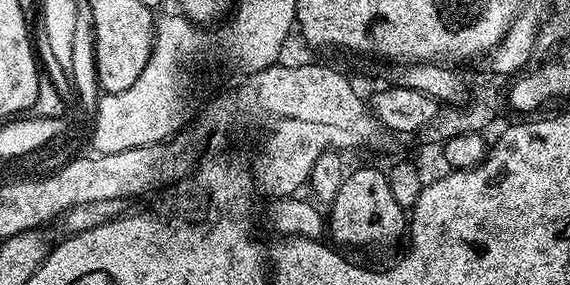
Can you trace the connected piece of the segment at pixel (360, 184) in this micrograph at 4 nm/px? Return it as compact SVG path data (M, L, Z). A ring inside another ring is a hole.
M356 169L352 174L349 172L338 187L338 193L326 213L326 229L330 235L332 232L331 240L337 246L380 245L383 241L396 241L399 237L401 240L405 236L406 213L398 203L394 203L390 183L383 172Z

